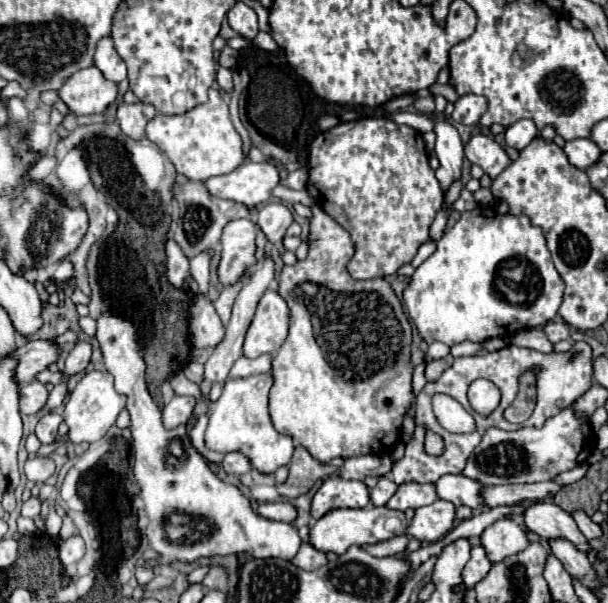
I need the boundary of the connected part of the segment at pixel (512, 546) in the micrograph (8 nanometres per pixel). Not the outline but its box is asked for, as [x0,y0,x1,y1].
[481,519,529,563]

